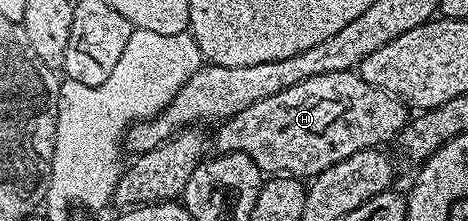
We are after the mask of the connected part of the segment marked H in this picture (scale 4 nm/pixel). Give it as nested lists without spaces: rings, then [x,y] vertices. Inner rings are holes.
[[[341,71],[340,73],[324,73],[320,77],[308,77],[308,81],[300,81],[296,85],[292,85],[292,89],[284,89],[280,93],[272,93],[268,97],[264,97],[260,101],[256,101],[252,105],[248,105],[248,109],[244,109],[240,113],[236,113],[231,119],[225,120],[217,128],[218,132],[214,135],[214,151],[225,153],[228,151],[243,151],[248,157],[252,157],[252,161],[256,161],[256,165],[270,177],[293,177],[303,181],[309,181],[315,175],[319,175],[324,169],[328,169],[332,165],[336,165],[342,159],[352,157],[352,153],[360,153],[371,149],[381,148],[382,143],[397,140],[399,133],[404,130],[408,122],[407,104],[398,99],[395,95],[389,95],[384,89],[380,89],[376,85],[372,85],[368,81],[364,81],[362,76],[354,71]]]

